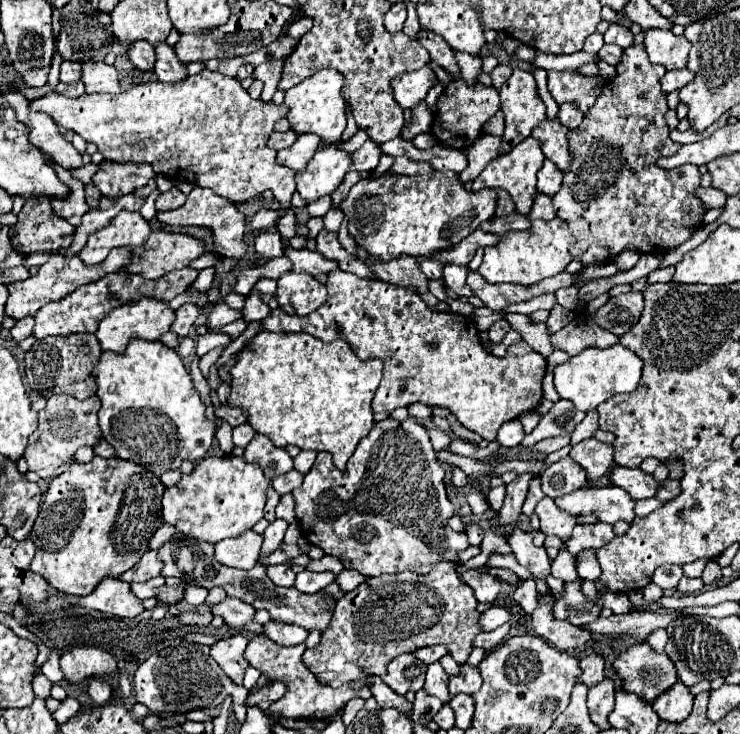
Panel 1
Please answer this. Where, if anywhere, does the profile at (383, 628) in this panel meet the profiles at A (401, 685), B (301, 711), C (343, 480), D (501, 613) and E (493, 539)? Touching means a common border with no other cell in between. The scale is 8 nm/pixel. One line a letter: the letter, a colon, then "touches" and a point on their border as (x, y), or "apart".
A: touches (392, 659)
B: touches (322, 681)
C: touches (412, 571)
D: touches (480, 622)
E: touches (457, 573)

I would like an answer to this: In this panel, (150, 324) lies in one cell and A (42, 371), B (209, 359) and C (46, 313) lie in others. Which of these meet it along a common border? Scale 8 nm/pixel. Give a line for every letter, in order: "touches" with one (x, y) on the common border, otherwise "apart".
A: touches (98, 341)
B: apart
C: touches (129, 302)

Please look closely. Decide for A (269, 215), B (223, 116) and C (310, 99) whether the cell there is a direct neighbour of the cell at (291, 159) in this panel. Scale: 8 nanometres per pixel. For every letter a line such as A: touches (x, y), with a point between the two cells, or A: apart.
A: apart
B: touches (286, 166)
C: touches (313, 133)

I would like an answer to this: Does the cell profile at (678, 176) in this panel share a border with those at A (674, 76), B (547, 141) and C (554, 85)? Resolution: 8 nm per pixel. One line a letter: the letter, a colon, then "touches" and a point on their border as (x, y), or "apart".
A: touches (660, 83)
B: touches (568, 152)
C: touches (596, 98)

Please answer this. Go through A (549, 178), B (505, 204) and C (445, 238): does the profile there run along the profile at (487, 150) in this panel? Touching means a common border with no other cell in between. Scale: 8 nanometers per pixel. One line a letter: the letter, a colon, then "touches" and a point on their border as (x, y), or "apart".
A: apart
B: apart
C: touches (460, 178)

